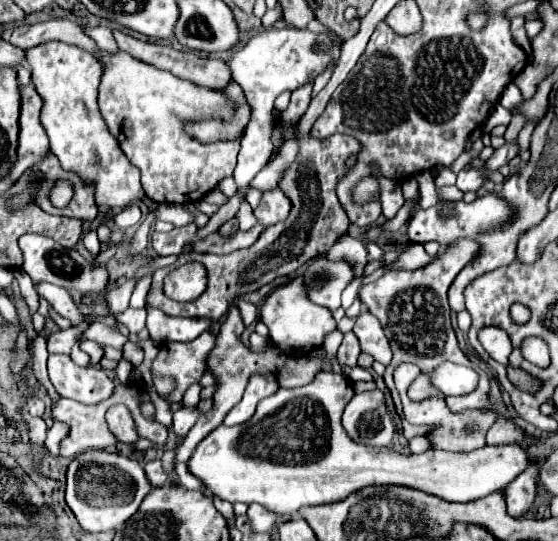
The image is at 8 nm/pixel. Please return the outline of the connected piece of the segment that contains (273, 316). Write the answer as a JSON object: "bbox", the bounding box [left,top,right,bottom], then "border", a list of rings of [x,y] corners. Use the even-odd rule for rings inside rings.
{"bbox":[259,277,335,357],"border":[[[295,277],[291,283],[273,289],[265,301],[259,305],[259,317],[269,329],[269,337],[285,355],[289,357],[303,357],[323,345],[327,333],[335,329],[335,319],[331,311],[319,305],[313,305],[307,299],[307,289],[303,287],[303,279]]]}

